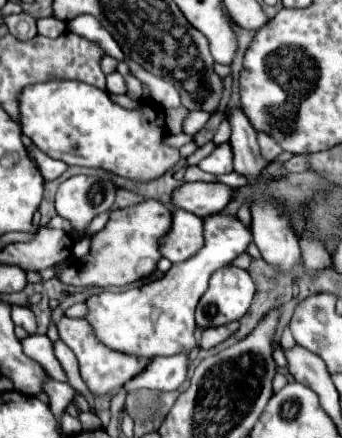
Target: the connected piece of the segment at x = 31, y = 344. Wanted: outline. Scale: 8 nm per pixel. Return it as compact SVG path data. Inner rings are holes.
M38 334L26 336L26 338L22 338L22 346L24 346L24 354L30 356L30 358L34 358L36 362L44 364L46 366L46 372L54 380L68 382L66 372L62 370L58 358L54 356L54 348L52 348L52 342L50 342L48 336L38 336Z

